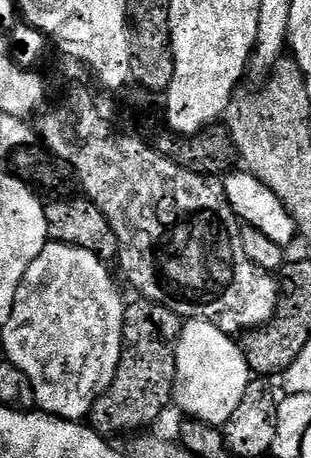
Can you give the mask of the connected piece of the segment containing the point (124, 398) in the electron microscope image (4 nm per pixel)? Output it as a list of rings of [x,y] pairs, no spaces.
[[[137,297],[124,307],[124,351],[112,387],[94,404],[90,422],[105,436],[120,434],[123,430],[140,432],[164,409],[174,402],[176,392],[176,341],[182,329],[181,315],[170,308]]]

